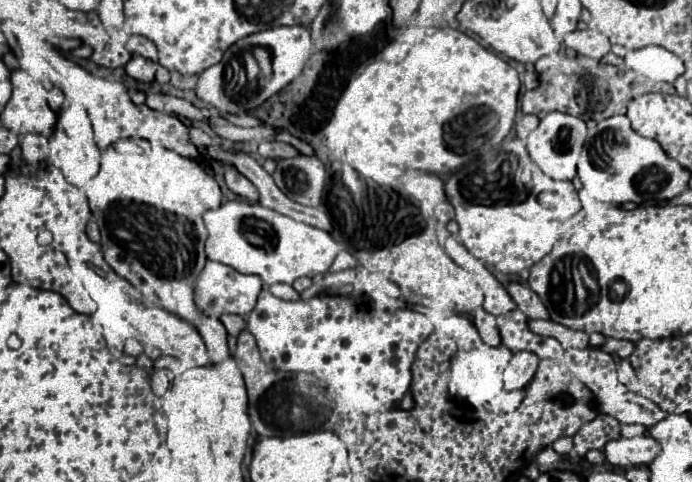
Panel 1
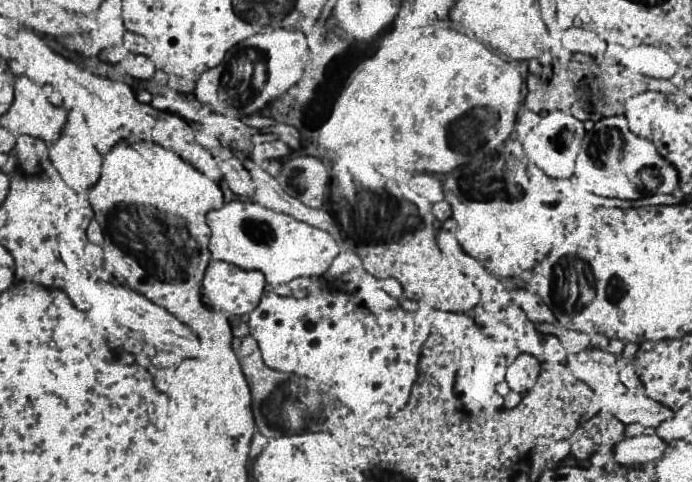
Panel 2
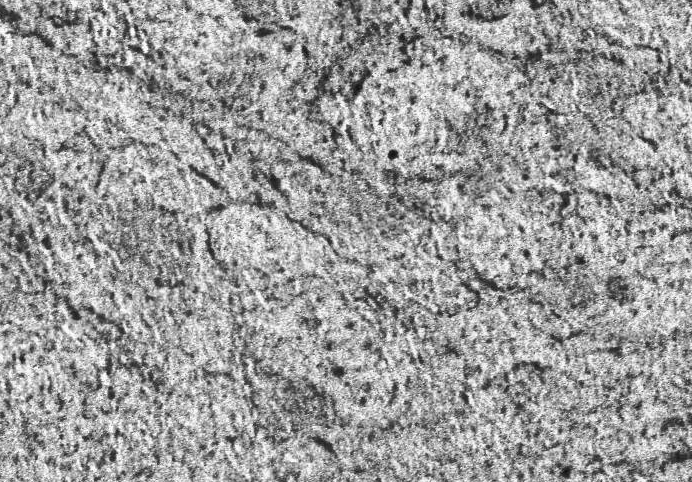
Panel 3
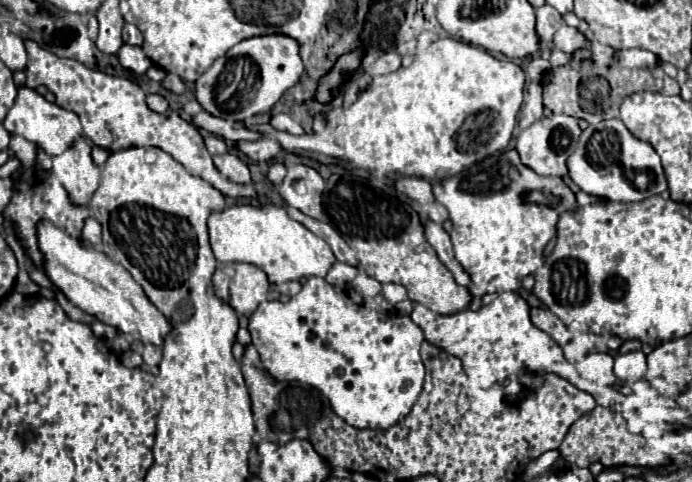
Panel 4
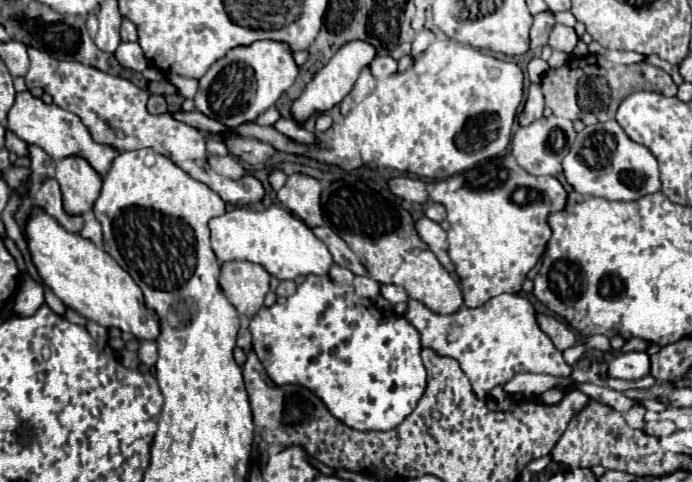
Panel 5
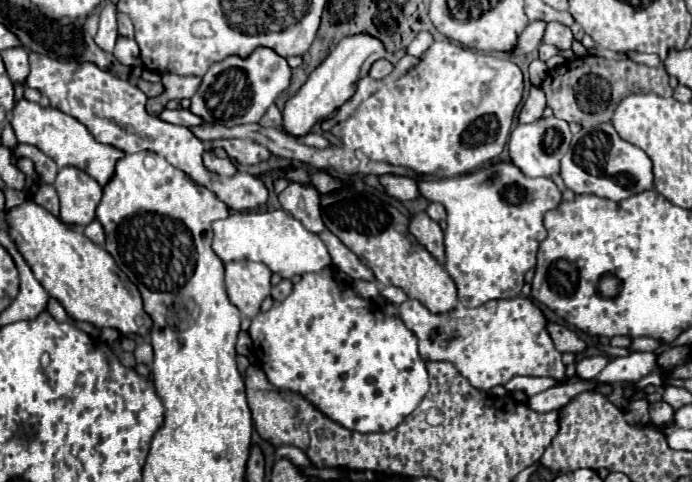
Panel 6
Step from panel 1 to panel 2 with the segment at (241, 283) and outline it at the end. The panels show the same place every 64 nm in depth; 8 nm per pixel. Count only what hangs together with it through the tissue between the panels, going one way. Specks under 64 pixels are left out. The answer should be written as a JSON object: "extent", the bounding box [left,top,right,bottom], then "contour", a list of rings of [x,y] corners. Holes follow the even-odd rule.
{"extent":[202,260,264,316],"contour":[[[210,260],[206,272],[202,276],[202,298],[208,310],[216,310],[224,316],[244,316],[256,308],[262,290],[264,290],[264,276],[260,272],[244,272],[232,264]]]}

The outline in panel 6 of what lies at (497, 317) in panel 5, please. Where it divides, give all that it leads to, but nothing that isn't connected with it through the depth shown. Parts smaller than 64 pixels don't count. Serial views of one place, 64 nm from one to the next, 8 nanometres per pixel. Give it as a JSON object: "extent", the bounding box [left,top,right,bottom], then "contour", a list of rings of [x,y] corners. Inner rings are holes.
{"extent":[398,298,566,390],"contour":[[[528,298],[490,300],[480,308],[458,304],[448,314],[432,314],[418,300],[406,300],[406,306],[400,306],[398,312],[404,324],[416,334],[424,360],[450,360],[478,390],[490,390],[498,384],[504,386],[514,376],[566,378],[562,354],[554,348],[546,332],[546,318]]]}

